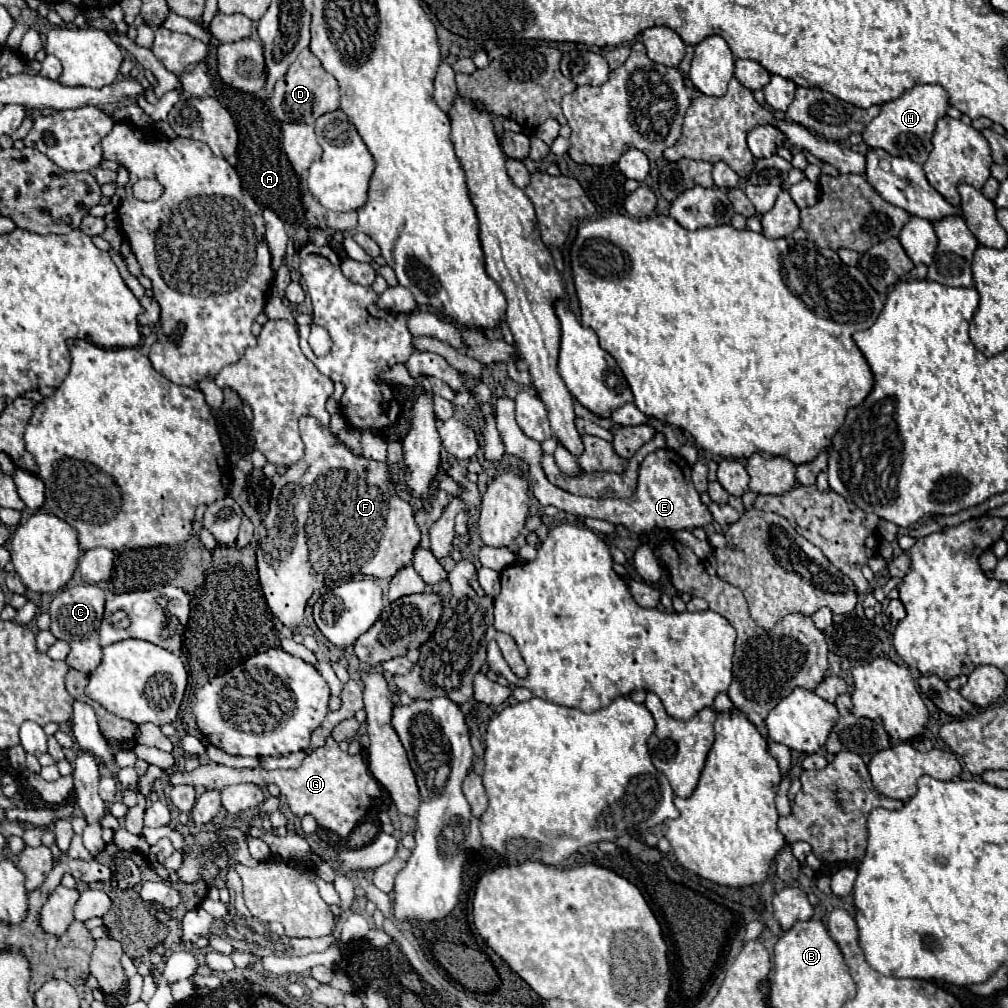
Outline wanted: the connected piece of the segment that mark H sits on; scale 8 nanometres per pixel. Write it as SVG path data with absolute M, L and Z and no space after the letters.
M939 84L915 86L909 92L905 92L899 100L883 104L881 114L867 124L863 140L869 148L883 148L891 156L909 158L917 164L925 164L927 156L933 150L931 136L935 132L937 120L947 114L947 108L949 108L949 94L943 86Z

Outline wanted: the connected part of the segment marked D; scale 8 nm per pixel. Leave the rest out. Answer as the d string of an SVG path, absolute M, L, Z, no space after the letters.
M305 48L297 60L289 66L289 72L283 80L275 84L275 92L271 96L271 110L277 120L281 122L303 122L313 124L321 114L333 112L339 108L339 88L337 80L329 72L323 70L319 58Z

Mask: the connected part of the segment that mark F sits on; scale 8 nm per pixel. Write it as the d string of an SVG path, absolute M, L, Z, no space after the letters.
M311 416L299 420L305 456L287 468L283 476L273 478L269 512L263 520L267 538L257 546L257 572L263 596L271 612L289 628L301 624L307 600L317 588L323 588L323 572L339 572L339 580L359 574L375 578L393 578L395 572L409 566L413 550L419 544L419 528L413 518L413 508L405 502L393 484L391 466L403 458L401 440L391 440L391 450L385 462L355 456L347 446L341 446L335 434L317 424Z

